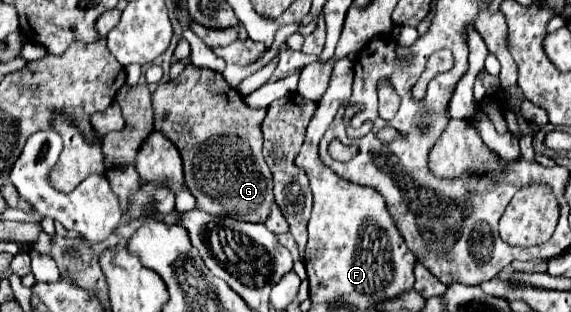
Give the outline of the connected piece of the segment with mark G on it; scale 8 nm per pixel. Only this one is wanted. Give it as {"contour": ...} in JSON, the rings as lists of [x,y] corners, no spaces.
{"contour":[[[185,65],[177,79],[161,83],[153,93],[155,109],[155,131],[163,133],[179,149],[183,159],[185,183],[191,195],[197,199],[197,207],[221,217],[231,217],[237,221],[263,223],[269,215],[273,203],[273,181],[271,171],[261,155],[263,133],[261,123],[265,119],[265,109],[249,109],[237,89],[229,87],[221,73],[209,67]]]}

